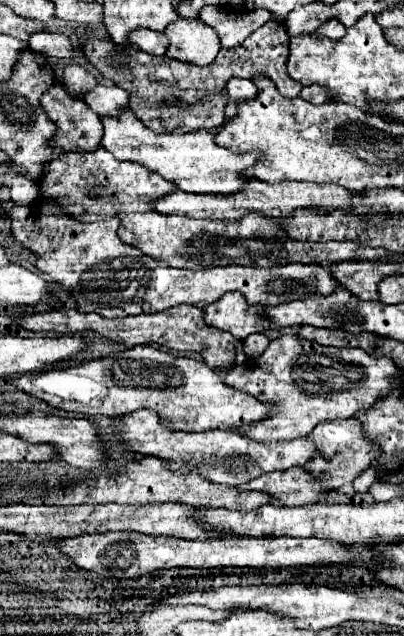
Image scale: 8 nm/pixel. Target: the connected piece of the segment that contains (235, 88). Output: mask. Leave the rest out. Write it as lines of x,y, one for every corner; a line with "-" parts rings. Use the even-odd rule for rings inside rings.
230,79
226,85
226,91
230,93
230,105
228,105
228,115
234,115
234,107
236,107
236,99
252,99
256,97
256,85
250,79

